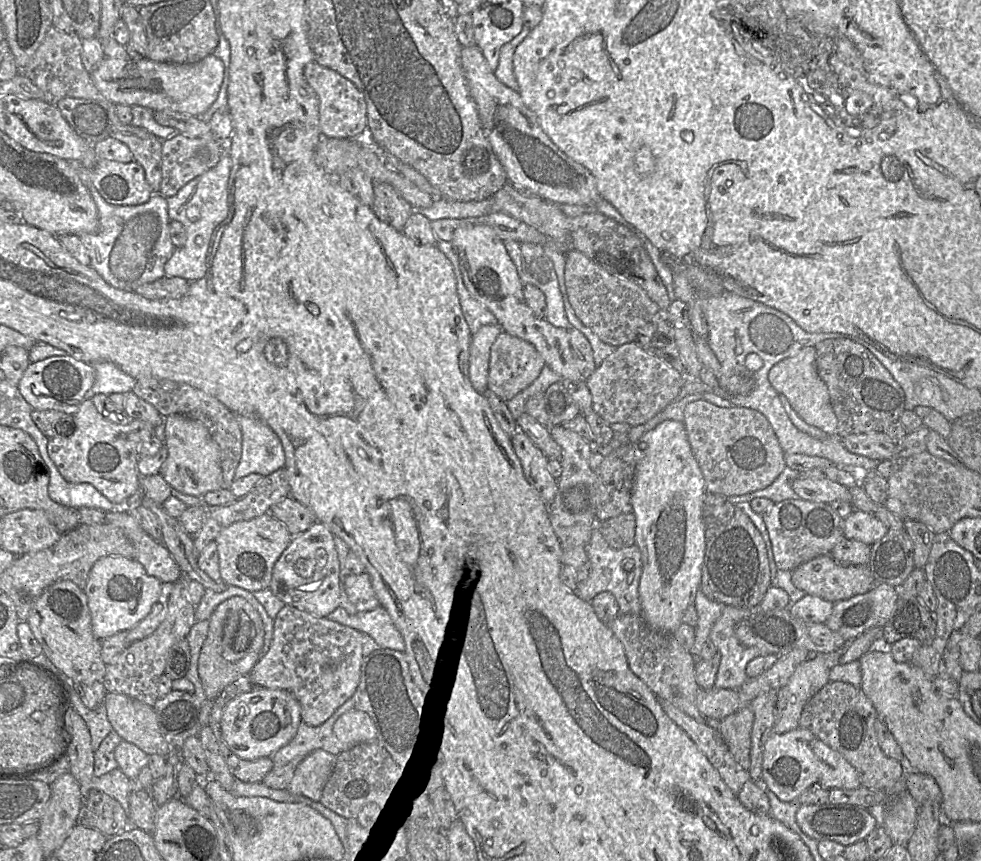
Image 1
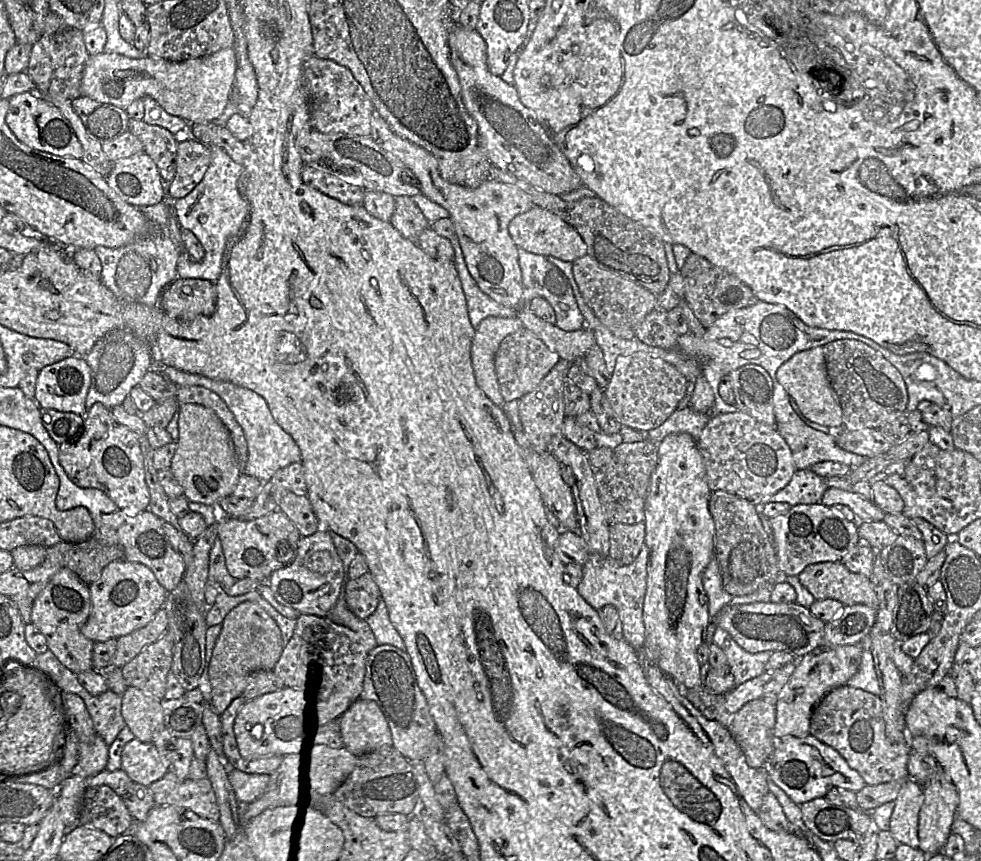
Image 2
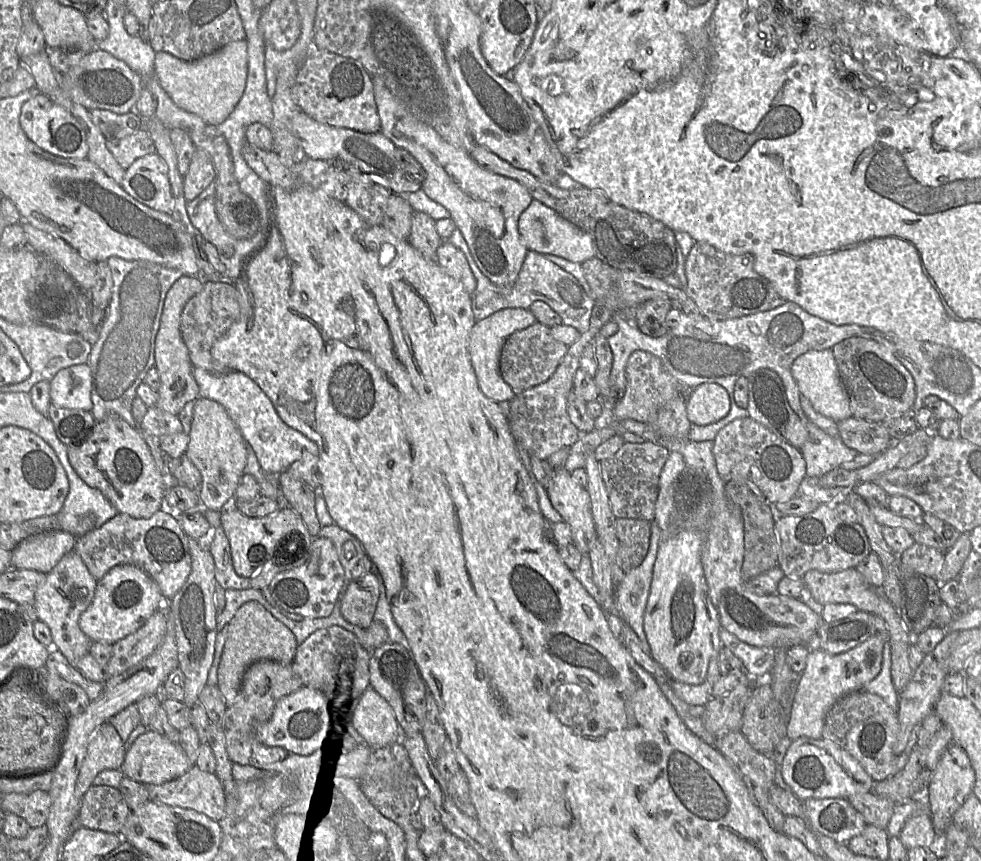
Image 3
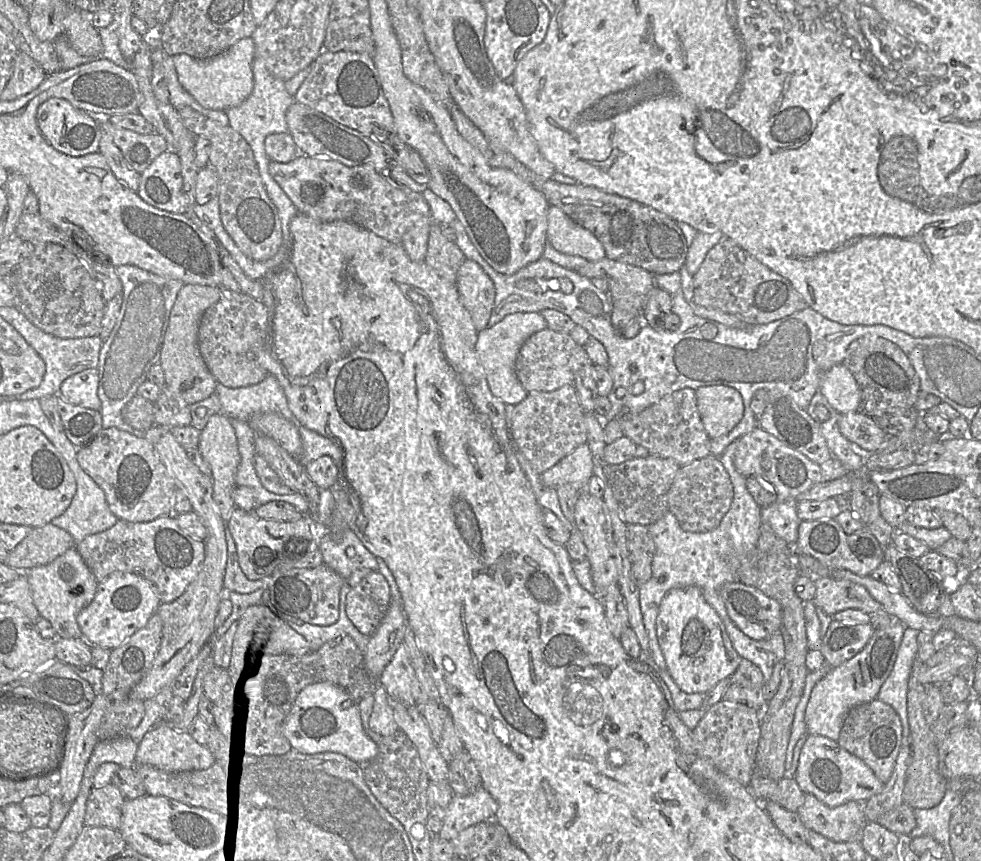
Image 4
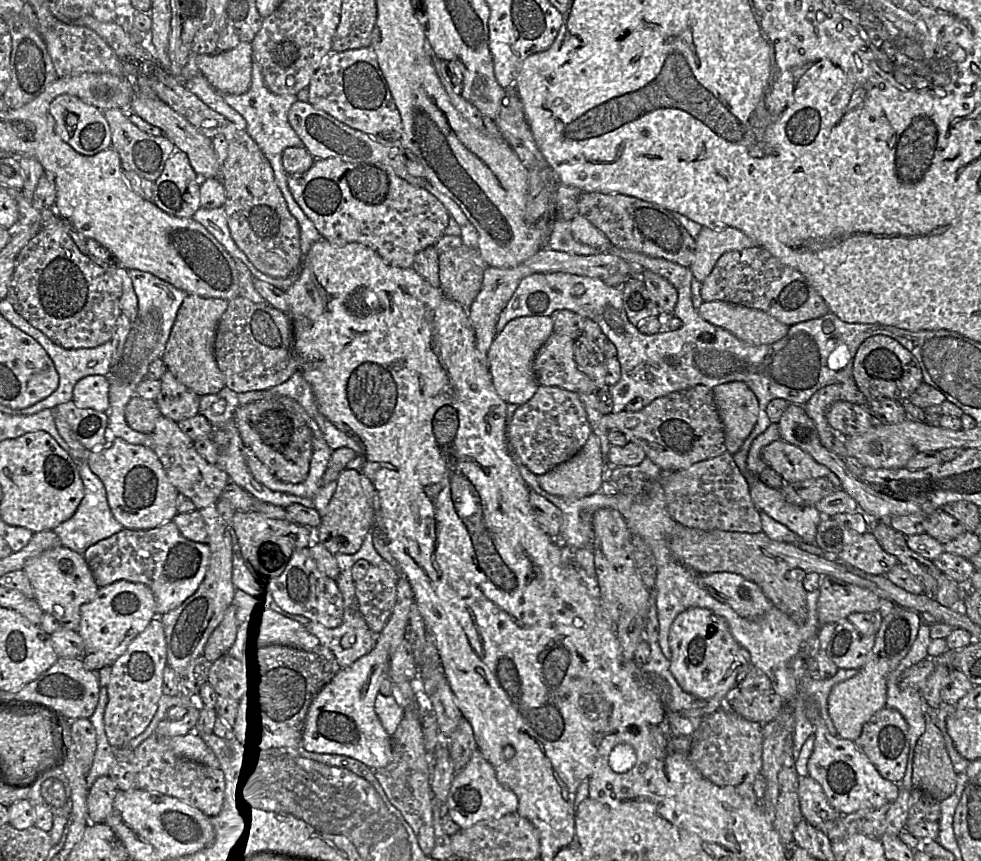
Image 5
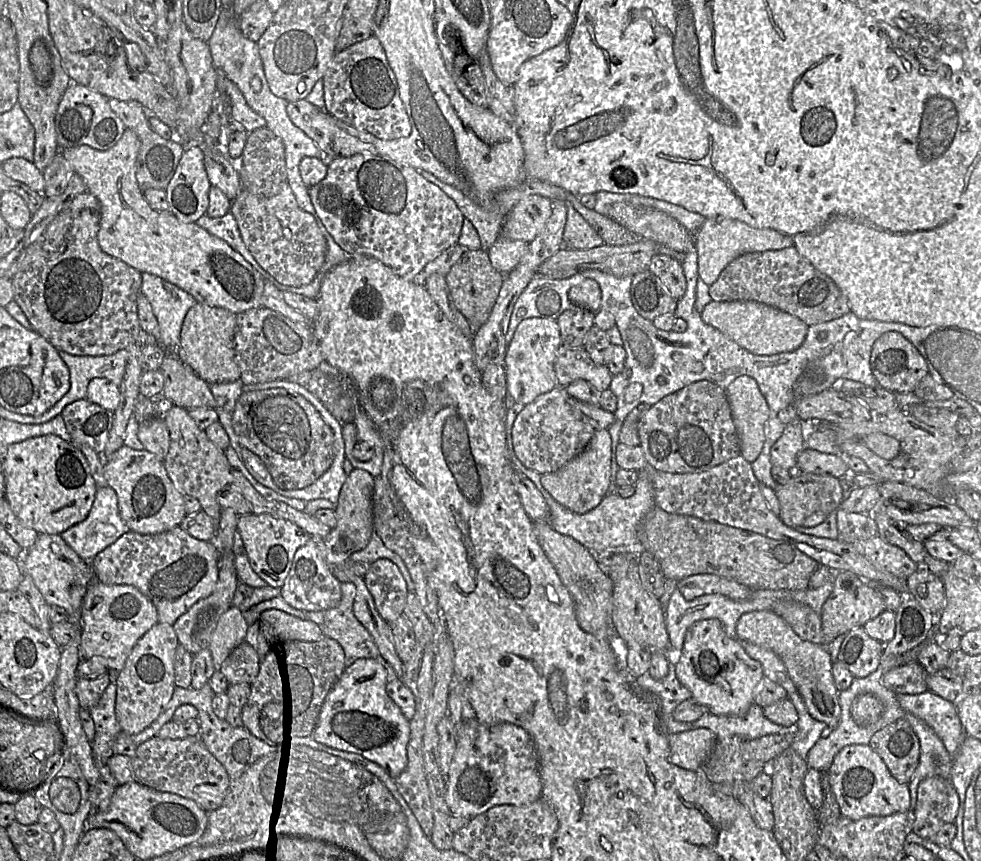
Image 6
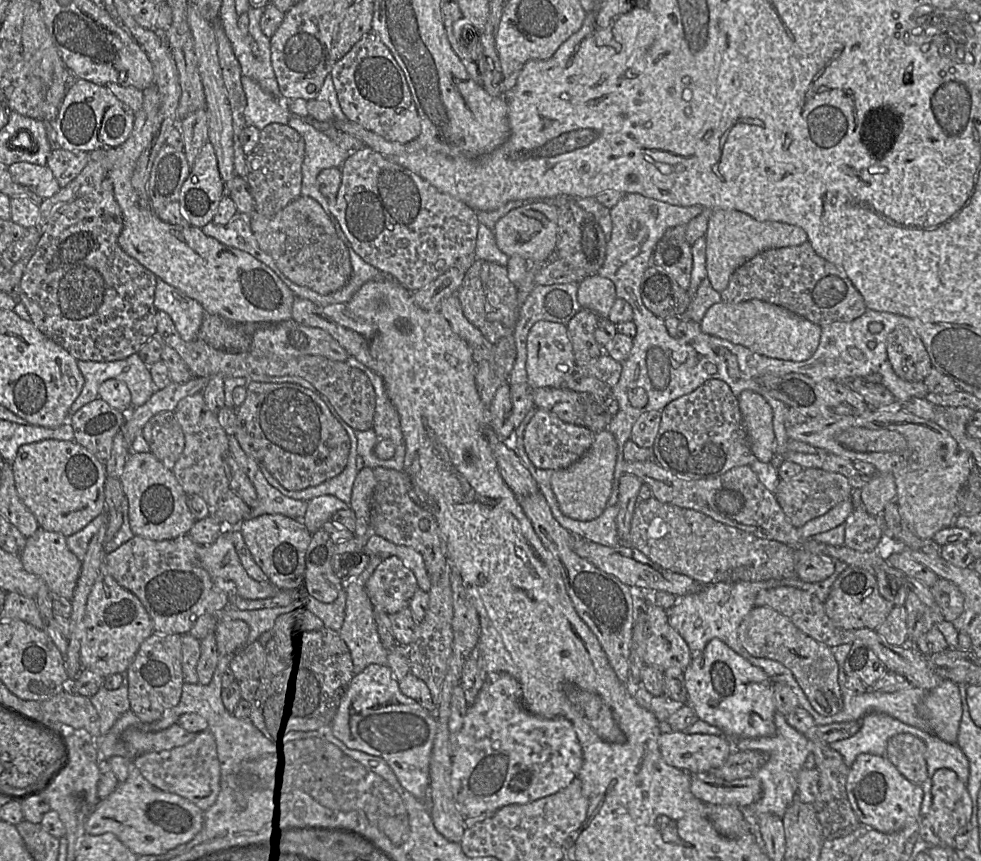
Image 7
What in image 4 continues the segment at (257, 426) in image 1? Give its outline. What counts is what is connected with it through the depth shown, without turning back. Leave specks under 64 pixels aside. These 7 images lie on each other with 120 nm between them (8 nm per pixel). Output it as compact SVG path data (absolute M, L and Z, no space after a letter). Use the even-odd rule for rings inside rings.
M268 375L262 382L240 388L228 388L218 383L214 392L221 403L221 414L227 418L248 422L251 417L263 413L276 413L288 420L293 420L292 413L288 407L288 402L283 388L274 376ZM298 426L298 429L302 441L302 453L301 458L297 459L302 465L327 455L334 460L338 466L338 471L341 471L341 467L343 467L343 451L338 445L303 426Z

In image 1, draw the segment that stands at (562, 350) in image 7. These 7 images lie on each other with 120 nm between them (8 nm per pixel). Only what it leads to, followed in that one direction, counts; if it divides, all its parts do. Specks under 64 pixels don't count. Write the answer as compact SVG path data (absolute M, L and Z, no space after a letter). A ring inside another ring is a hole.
M483 325L472 335L469 355L469 380L476 391L484 394L488 389L488 373L491 347L503 332L502 327Z

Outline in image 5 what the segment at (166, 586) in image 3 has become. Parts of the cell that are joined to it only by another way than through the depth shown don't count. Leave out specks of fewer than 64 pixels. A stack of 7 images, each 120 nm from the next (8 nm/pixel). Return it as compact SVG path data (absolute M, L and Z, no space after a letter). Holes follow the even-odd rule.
M169 521L147 530L124 528L87 548L83 557L99 588L120 580L148 586L156 600L157 616L179 607L196 592L205 577L210 550L206 543L184 537Z

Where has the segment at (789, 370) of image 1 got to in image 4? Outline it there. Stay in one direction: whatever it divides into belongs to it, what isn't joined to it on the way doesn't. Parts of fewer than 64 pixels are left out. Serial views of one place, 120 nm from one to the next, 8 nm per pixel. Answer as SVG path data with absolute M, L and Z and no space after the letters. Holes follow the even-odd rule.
M838 364L822 376L819 390L839 413L860 411L860 392L850 371Z

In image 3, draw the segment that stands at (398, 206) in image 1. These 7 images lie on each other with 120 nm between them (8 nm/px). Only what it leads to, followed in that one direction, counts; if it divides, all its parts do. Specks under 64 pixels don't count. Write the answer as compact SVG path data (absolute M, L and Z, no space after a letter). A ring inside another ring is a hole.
M414 211L408 242L427 260L436 262L436 251L443 239L437 233L435 221L428 214Z

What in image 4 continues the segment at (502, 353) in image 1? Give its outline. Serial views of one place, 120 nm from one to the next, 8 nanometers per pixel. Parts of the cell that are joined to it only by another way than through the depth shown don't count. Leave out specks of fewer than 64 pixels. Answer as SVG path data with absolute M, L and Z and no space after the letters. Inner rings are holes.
M549 328L532 334L521 346L515 361L515 373L529 393L550 392L564 385L572 385L574 376L570 368L570 356L576 343L569 334L562 334Z

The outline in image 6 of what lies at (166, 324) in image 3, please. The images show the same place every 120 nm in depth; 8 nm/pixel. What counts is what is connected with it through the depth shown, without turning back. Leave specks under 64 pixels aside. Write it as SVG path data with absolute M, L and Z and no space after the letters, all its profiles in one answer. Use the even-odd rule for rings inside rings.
M197 302L183 320L176 357L209 385L236 381L241 371L235 358L235 330L236 314Z

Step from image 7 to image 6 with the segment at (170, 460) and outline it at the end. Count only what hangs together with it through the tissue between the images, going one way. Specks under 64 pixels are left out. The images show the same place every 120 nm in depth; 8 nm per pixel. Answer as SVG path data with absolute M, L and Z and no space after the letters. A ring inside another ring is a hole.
M156 416L141 421L138 438L147 451L164 461L170 447L170 435L163 417Z

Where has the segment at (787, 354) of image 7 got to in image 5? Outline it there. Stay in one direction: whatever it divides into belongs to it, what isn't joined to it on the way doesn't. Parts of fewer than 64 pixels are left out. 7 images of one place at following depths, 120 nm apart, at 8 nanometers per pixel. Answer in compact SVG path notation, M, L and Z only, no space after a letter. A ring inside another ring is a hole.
M723 301L704 302L697 312L705 321L753 346L776 343L790 328L766 312Z

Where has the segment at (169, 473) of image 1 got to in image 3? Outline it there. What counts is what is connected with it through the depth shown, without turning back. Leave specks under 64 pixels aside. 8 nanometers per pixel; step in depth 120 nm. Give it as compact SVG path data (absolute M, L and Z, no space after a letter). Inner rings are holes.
M201 397L194 402L193 420L185 456L201 475L198 495L203 507L221 512L224 506L235 503L235 490L244 474L247 462L247 445L222 405Z

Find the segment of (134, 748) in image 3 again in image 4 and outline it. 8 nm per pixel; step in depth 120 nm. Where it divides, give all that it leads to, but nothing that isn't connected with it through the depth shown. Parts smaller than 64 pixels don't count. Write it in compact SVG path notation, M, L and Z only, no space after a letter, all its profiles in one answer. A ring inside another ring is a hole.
M166 725L153 726L137 745L135 764L148 764L165 772L204 770L216 760L206 745L198 744L187 731L177 731Z

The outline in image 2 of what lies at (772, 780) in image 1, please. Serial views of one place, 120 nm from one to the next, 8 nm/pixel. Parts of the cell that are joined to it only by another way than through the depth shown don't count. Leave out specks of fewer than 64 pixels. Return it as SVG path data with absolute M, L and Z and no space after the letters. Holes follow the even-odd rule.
M811 734L806 737L774 737L774 750L766 768L769 779L799 806L813 799L825 798L832 788L858 792L867 786L861 775L848 765L839 752Z

